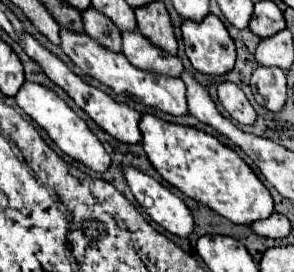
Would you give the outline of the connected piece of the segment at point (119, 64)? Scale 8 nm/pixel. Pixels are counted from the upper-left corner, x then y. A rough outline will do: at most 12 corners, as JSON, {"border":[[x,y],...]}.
{"border":[[61,29],[61,49],[117,95],[189,113],[185,83],[135,69],[85,33]]}

